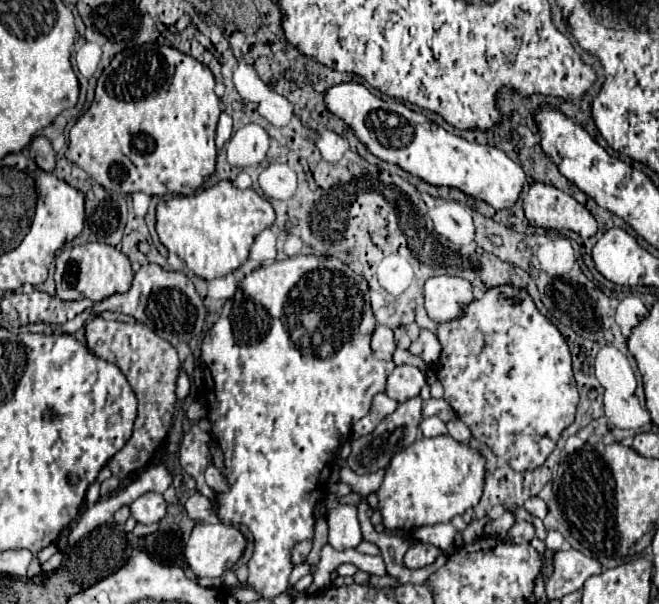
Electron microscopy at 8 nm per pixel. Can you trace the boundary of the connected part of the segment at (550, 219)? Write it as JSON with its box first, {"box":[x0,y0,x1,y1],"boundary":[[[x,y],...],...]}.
{"box":[524,185,598,239],"boundary":[[[530,185],[524,197],[524,211],[526,219],[536,227],[574,231],[582,239],[590,239],[598,231],[598,223],[590,211],[554,185]]]}

